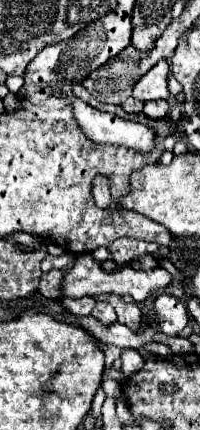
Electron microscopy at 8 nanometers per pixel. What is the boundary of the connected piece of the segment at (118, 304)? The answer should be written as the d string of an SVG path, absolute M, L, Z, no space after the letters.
M105 294L105 296L95 296L95 300L103 300L103 302L109 302L115 312L117 312L117 320L125 326L129 326L133 332L139 332L141 330L141 310L137 304L133 302L125 302L121 296L115 296L115 294Z

